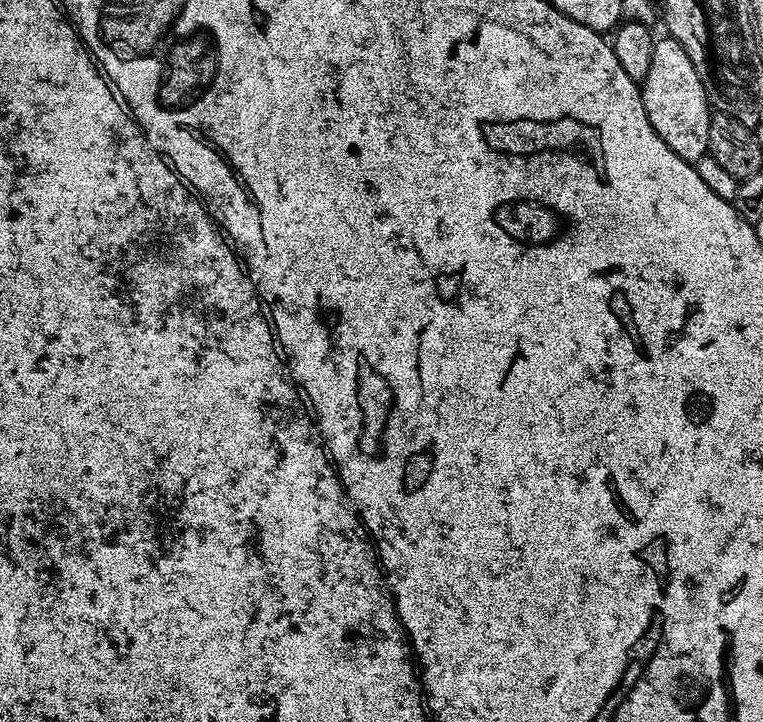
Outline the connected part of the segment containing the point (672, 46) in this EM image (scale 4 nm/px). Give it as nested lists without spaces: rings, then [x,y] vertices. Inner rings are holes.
[[[663,39],[656,40],[654,58],[650,58],[650,71],[642,81],[640,97],[646,118],[650,118],[650,126],[654,126],[658,138],[662,138],[678,158],[695,162],[708,155],[713,109],[708,103],[702,78],[698,78],[698,70],[694,70],[694,62],[690,62],[690,54],[682,50],[677,40]]]

